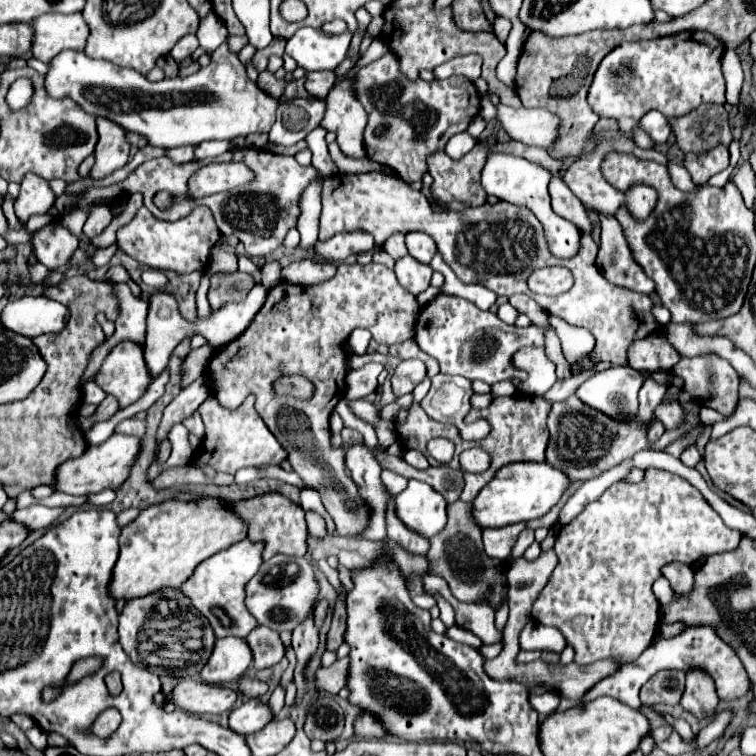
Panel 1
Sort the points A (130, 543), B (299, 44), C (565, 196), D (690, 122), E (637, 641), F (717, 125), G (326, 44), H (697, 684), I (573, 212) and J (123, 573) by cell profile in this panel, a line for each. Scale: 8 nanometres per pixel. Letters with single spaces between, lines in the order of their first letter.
A J
B G
C I
D F
E
H

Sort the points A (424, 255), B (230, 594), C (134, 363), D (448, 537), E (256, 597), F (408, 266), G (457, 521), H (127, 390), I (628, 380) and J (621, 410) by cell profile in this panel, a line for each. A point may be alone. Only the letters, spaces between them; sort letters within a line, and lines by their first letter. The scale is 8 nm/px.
A
B
C H
D G
E
F
I J

